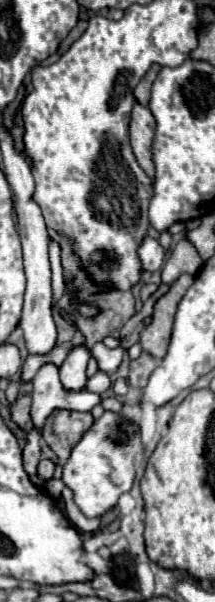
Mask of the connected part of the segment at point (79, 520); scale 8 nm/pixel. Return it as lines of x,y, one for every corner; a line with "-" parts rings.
67,487
63,489
63,501
65,501
65,507
67,507
67,517
69,517
69,521
71,521
79,531
83,531
83,533
93,533
93,531
97,531
97,529
101,527
99,519
89,519
89,517
85,517
85,515
79,511
79,507
73,503
73,495
71,495
71,491
69,491

